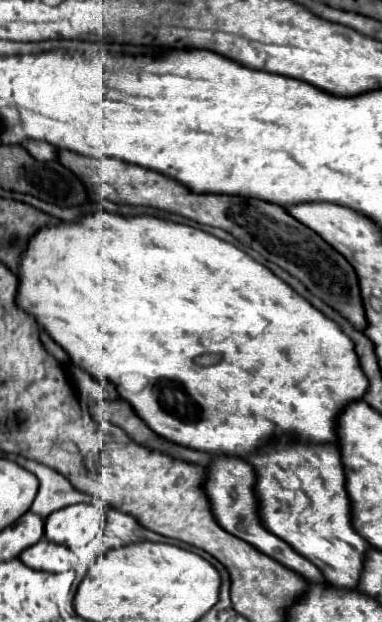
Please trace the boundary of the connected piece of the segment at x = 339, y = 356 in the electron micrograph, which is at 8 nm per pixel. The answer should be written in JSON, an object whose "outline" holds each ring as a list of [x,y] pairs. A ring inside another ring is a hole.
{"outline":[[[98,211],[82,215],[76,221],[62,221],[60,225],[42,227],[34,233],[26,245],[26,251],[20,259],[18,269],[18,293],[16,305],[32,315],[36,323],[60,343],[68,353],[72,363],[92,377],[106,373],[106,379],[118,387],[122,399],[126,399],[134,411],[146,421],[146,425],[156,431],[160,437],[174,441],[182,447],[214,453],[214,455],[234,455],[246,457],[268,439],[280,435],[302,437],[312,443],[334,443],[336,441],[336,417],[342,407],[354,399],[362,399],[366,393],[366,375],[360,367],[360,359],[354,351],[354,343],[348,335],[342,333],[340,325],[320,313],[312,303],[300,297],[290,285],[278,279],[268,267],[254,261],[248,253],[240,251],[232,243],[226,243],[210,233],[204,233],[196,227],[164,221],[154,215],[136,215],[124,217],[108,211]],[[130,377],[138,377],[138,389],[130,389]]]}

